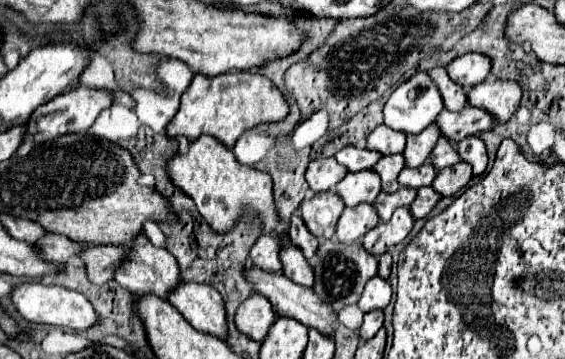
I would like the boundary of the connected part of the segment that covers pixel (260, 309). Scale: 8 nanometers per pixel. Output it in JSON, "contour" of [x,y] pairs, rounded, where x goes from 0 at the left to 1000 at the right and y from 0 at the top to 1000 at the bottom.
{"contour":[[[439,827],[418,866],[414,905],[446,950],[464,950],[485,900],[485,866],[474,833]]]}

